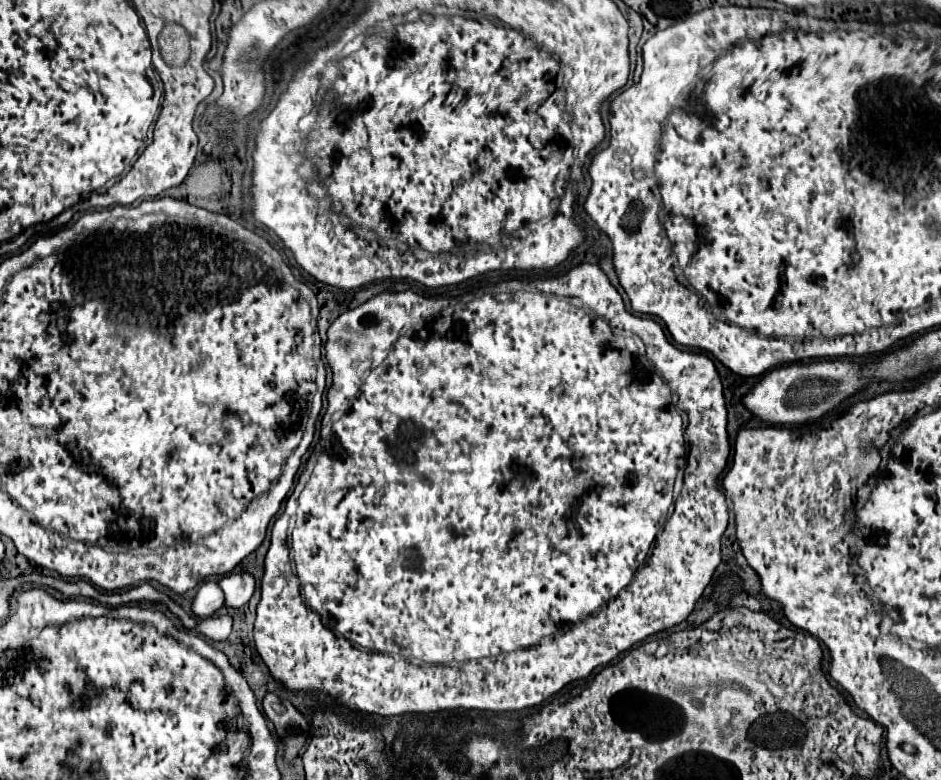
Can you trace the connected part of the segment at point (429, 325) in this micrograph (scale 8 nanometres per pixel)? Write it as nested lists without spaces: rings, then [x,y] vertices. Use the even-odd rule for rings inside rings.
[[[589,263],[577,265],[567,275],[561,275],[561,277],[555,277],[555,279],[533,281],[529,285],[529,289],[528,287],[495,287],[495,295],[491,295],[491,297],[483,295],[481,299],[473,299],[469,303],[461,303],[457,299],[447,299],[447,297],[427,299],[427,297],[415,295],[411,291],[375,295],[367,303],[345,311],[343,315],[339,315],[331,323],[331,327],[327,331],[325,357],[327,357],[327,363],[331,365],[331,371],[333,371],[333,383],[327,391],[329,407],[327,407],[323,421],[321,421],[321,439],[317,443],[319,457],[317,457],[313,473],[311,473],[311,477],[305,485],[305,491],[301,491],[301,495],[299,495],[299,507],[295,511],[295,529],[291,533],[297,575],[293,573],[293,565],[291,565],[289,549],[287,549],[289,515],[281,515],[275,521],[273,531],[271,531],[271,547],[269,547],[267,557],[265,557],[265,573],[263,573],[263,579],[261,579],[261,601],[257,605],[257,619],[255,619],[255,631],[253,631],[257,653],[261,655],[265,665],[269,667],[271,675],[277,681],[281,681],[287,687],[287,691],[321,691],[321,693],[333,697],[339,705],[343,705],[351,711],[355,707],[361,713],[369,713],[369,715],[377,713],[377,715],[383,715],[383,717],[403,715],[403,713],[435,713],[435,711],[443,711],[443,709],[519,711],[519,709],[541,705],[551,695],[561,691],[567,683],[577,681],[577,679],[587,679],[597,667],[611,663],[623,651],[631,649],[635,643],[639,643],[639,641],[643,641],[649,635],[655,635],[659,631],[667,631],[671,627],[677,627],[679,623],[683,623],[689,617],[695,603],[699,601],[705,587],[709,585],[717,565],[721,563],[721,535],[727,529],[727,501],[725,501],[725,495],[717,487],[721,471],[727,467],[727,459],[729,459],[729,453],[731,453],[729,435],[727,435],[727,407],[725,407],[725,397],[723,397],[723,385],[721,385],[721,379],[717,375],[713,361],[707,355],[685,351],[685,349],[671,345],[667,341],[665,333],[663,333],[663,327],[657,321],[653,321],[649,317],[629,315],[621,295],[609,283],[607,275],[603,273],[603,269],[599,265],[589,265]],[[686,467],[687,477],[683,481],[683,489],[679,493],[675,513],[671,515],[671,521],[667,521],[667,511],[675,502],[673,487],[677,473],[679,469],[684,469],[685,472]]]

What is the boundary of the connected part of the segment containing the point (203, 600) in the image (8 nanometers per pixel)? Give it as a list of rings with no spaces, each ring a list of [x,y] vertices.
[[[207,581],[199,587],[193,599],[191,611],[195,617],[205,619],[205,617],[211,617],[221,607],[223,607],[223,591],[219,591],[219,585],[215,581]]]

